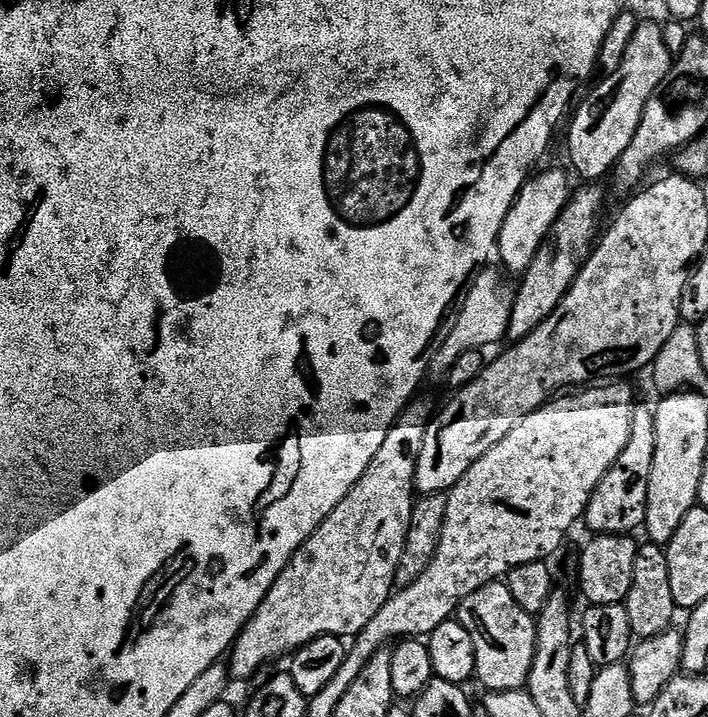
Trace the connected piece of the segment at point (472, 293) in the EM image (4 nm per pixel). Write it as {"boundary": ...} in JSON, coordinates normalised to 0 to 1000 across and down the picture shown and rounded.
{"boundary":[[[696,371],[679,375],[665,392],[654,418],[641,459],[631,467],[630,477],[614,491],[606,517],[614,523],[631,523],[644,502],[664,488],[684,488],[686,483],[703,478],[716,470],[720,432],[725,427],[727,406],[709,392],[710,381]]]}

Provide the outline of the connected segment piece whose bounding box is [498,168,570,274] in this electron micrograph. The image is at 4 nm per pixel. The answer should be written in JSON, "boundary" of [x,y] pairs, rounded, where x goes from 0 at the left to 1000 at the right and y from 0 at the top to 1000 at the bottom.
{"boundary":[[[780,234],[775,240],[758,238],[737,259],[720,298],[715,298],[715,310],[709,310],[709,321],[703,336],[703,357],[713,381],[737,382],[754,365],[754,354],[766,343],[766,338],[780,324],[780,317],[788,310],[794,293],[802,285],[805,261],[802,262],[804,241],[791,234]]]}

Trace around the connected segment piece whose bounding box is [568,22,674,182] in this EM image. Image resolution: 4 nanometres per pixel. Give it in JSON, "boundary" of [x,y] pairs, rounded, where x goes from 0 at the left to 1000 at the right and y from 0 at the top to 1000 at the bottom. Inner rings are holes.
{"boundary":[[[914,31],[900,32],[895,53],[884,64],[879,92],[867,98],[864,106],[855,106],[847,119],[831,134],[831,141],[806,163],[808,174],[802,179],[802,218],[808,222],[806,238],[821,245],[825,254],[847,254],[869,236],[879,220],[884,204],[907,170],[912,142],[929,126],[929,120],[949,96],[951,75],[936,59],[934,35]]]}

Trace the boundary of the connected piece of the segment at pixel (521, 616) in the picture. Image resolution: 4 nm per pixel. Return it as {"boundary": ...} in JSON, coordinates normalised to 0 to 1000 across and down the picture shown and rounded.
{"boundary":[[[716,813],[688,815],[664,828],[644,849],[643,863],[658,873],[669,894],[671,947],[689,965],[733,965],[744,955],[757,911],[757,865],[753,855],[726,840]]]}

